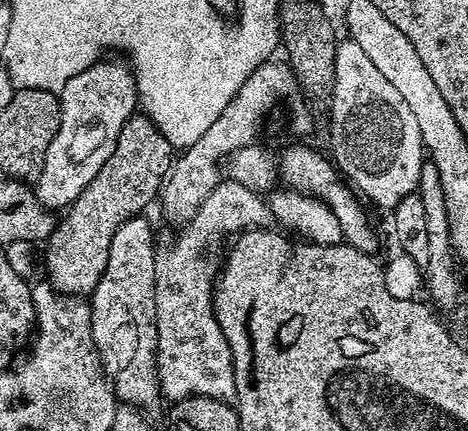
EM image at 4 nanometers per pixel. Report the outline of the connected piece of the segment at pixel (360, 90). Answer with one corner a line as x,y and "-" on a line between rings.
352,40
342,41
337,48
332,102
333,107
329,110
329,142
333,145
331,158
337,169
365,198
367,196
386,208
397,206
403,196
418,189
421,166
427,161
427,147
421,140
419,120
415,120
415,112
411,112
407,100
399,96
395,84
385,79
367,52
363,52
363,48

